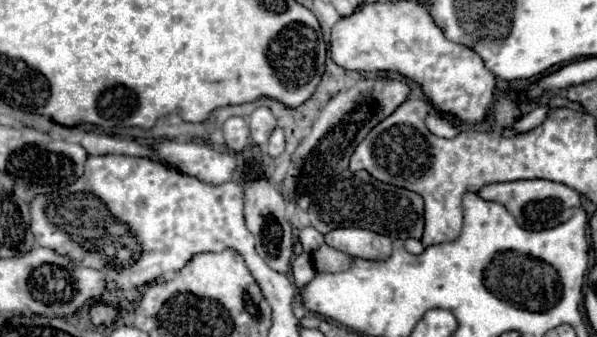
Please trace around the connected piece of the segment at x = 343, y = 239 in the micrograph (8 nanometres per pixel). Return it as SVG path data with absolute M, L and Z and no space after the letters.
M346 227L346 229L334 229L324 235L326 243L342 253L348 253L350 257L360 259L380 259L392 253L392 239L386 235L378 235L366 229L358 227Z

